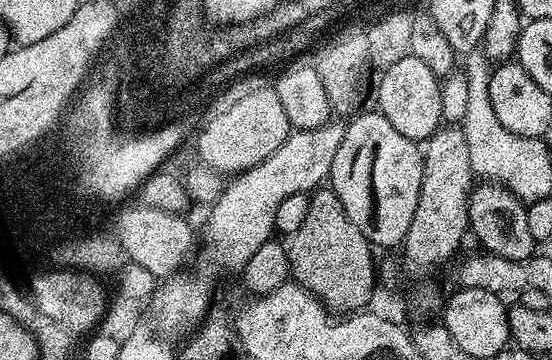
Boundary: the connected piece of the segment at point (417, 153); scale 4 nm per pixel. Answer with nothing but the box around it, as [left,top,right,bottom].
[330,113,424,247]

